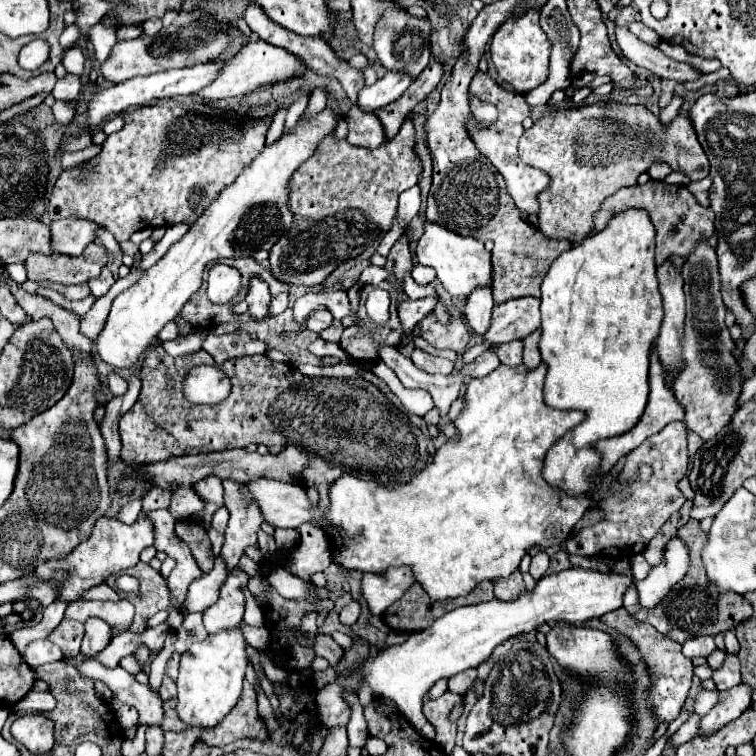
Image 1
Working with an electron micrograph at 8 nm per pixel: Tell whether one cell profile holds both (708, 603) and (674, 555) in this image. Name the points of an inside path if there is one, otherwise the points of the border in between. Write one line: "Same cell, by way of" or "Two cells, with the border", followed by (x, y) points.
Two cells, with the border (660, 604), (663, 598), (673, 589), (673, 586), (676, 586), (685, 577), (689, 569), (688, 550), (685, 543), (680, 538), (677, 538), (676, 535)

